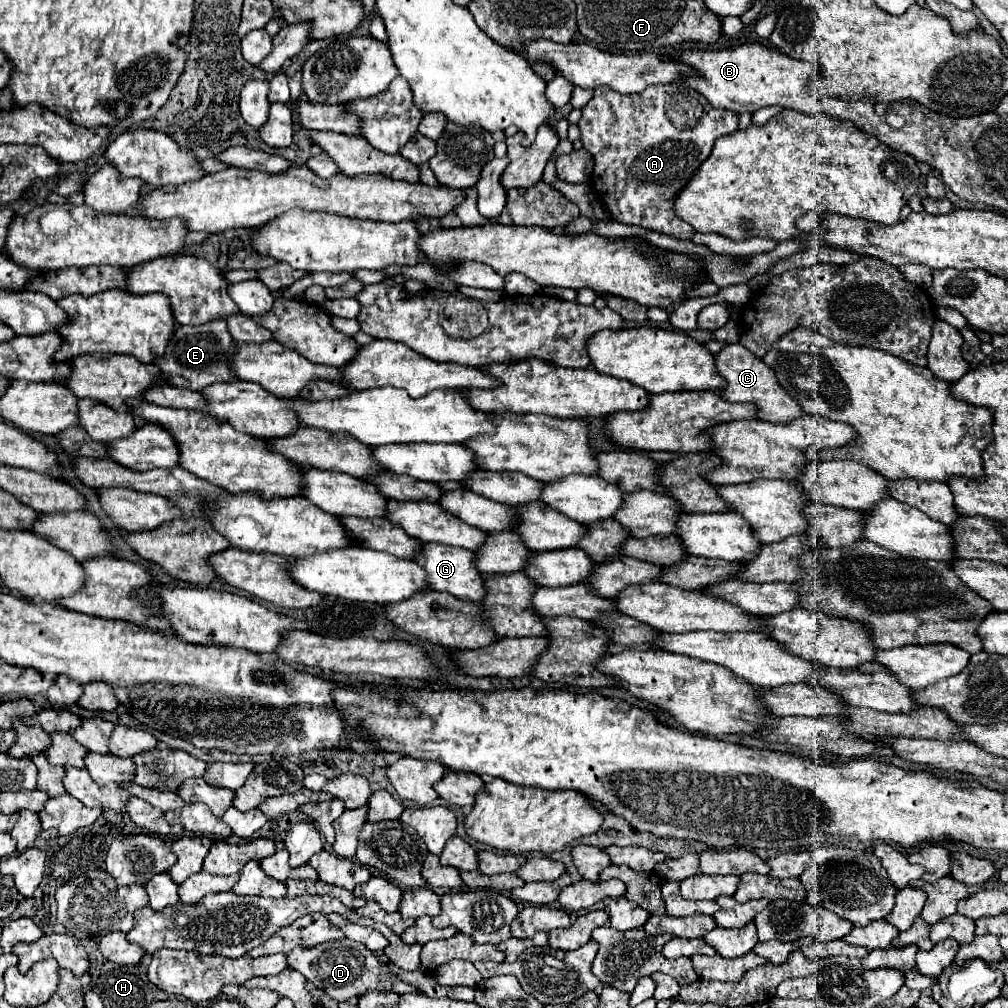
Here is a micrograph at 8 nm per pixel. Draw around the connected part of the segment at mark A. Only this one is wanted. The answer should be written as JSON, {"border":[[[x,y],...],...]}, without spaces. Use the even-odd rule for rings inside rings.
{"border":[[[601,85],[595,89],[593,99],[583,107],[583,117],[579,119],[581,143],[595,159],[595,191],[601,195],[613,219],[627,225],[661,231],[679,239],[691,239],[691,233],[695,231],[687,223],[679,221],[673,211],[671,195],[677,195],[685,181],[709,157],[715,139],[735,133],[737,125],[739,121],[735,113],[711,107],[701,93],[683,85],[649,85],[643,93],[635,95],[621,95],[611,87]]]}

